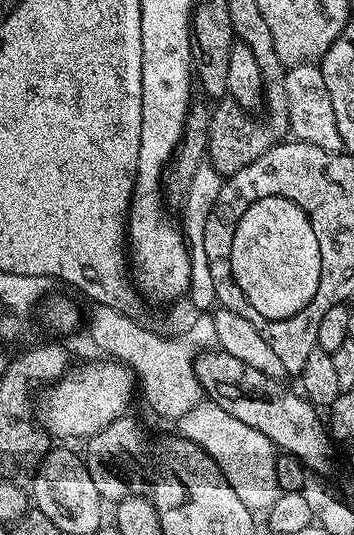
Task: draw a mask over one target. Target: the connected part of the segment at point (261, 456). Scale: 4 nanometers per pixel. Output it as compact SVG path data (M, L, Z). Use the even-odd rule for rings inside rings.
M202 401L191 411L177 420L178 434L184 439L193 441L205 453L217 461L221 473L233 485L233 493L245 501L252 513L266 513L277 501L280 489L277 483L277 448L275 444L253 427L245 425L245 421L237 421L233 413L225 413L221 405L210 401Z

